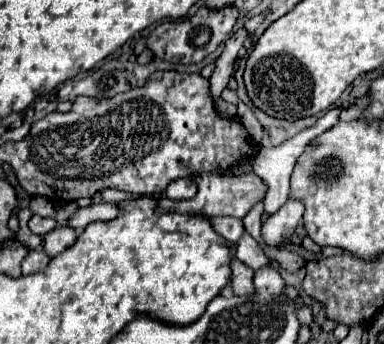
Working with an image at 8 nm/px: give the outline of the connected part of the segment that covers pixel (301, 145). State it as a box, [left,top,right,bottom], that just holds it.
[249,107,342,216]

